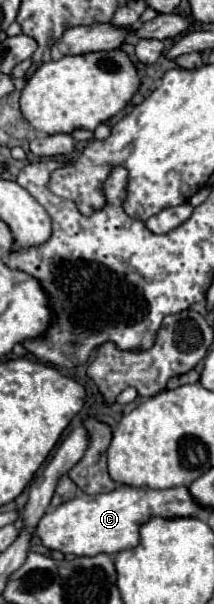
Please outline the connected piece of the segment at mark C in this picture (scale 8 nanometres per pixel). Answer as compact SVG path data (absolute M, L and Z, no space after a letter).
M121 486L109 494L95 494L81 498L73 498L63 502L49 514L45 514L35 526L35 536L47 550L57 550L61 554L75 556L97 556L97 554L117 554L121 550L133 548L139 542L139 528L151 516L175 518L175 516L193 516L197 506L189 502L189 490L169 488L169 490L149 490L149 488L133 488Z

